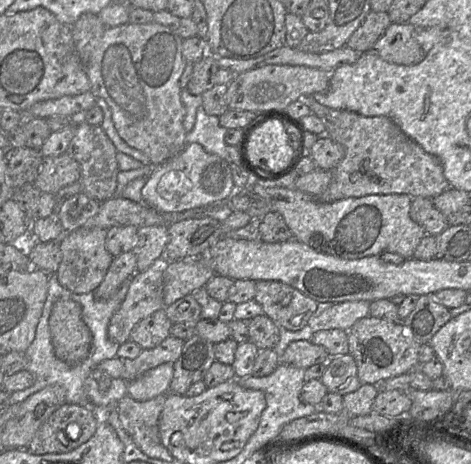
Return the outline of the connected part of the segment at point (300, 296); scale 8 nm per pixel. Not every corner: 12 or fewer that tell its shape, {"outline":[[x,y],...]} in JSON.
{"outline":[[275,280],[256,281],[254,300],[290,331],[306,326],[318,304]]}

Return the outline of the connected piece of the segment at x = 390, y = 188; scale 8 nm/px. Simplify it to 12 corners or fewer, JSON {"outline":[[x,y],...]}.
{"outline":[[306,104],[345,149],[330,203],[373,194],[433,198],[440,161],[388,117]]}

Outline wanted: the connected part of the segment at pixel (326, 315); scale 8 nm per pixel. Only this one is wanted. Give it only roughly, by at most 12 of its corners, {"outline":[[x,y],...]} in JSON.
{"outline":[[366,300],[334,303],[316,318],[319,330],[348,331],[369,316]]}

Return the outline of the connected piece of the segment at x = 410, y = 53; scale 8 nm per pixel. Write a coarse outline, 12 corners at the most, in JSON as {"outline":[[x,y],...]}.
{"outline":[[391,23],[375,43],[384,60],[414,65],[425,58],[417,28]]}

